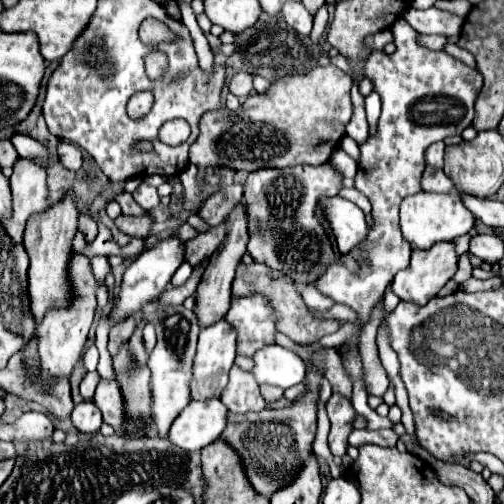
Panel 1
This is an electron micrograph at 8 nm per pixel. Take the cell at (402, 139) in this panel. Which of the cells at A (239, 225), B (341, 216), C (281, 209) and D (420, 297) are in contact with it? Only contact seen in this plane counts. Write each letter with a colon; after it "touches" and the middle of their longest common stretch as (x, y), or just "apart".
A: apart
B: touches (359, 245)
C: touches (327, 270)
D: touches (401, 269)

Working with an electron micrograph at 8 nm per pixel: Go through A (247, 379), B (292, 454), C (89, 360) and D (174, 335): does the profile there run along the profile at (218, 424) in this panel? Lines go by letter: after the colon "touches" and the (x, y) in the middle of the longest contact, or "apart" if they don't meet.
A: touches (224, 404)
B: touches (224, 426)
C: apart
D: touches (176, 417)

